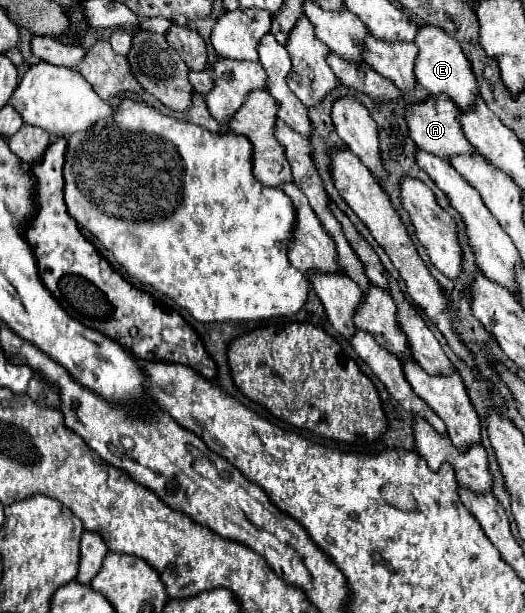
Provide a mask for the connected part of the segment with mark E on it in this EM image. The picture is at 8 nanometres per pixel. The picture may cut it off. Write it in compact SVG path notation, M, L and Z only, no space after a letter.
M422 25L418 29L418 37L414 39L418 45L418 65L416 65L416 79L422 87L426 87L432 95L446 93L458 107L472 105L472 101L478 97L478 83L474 79L472 67L462 53L462 47L458 41L444 33L444 29L434 25Z

